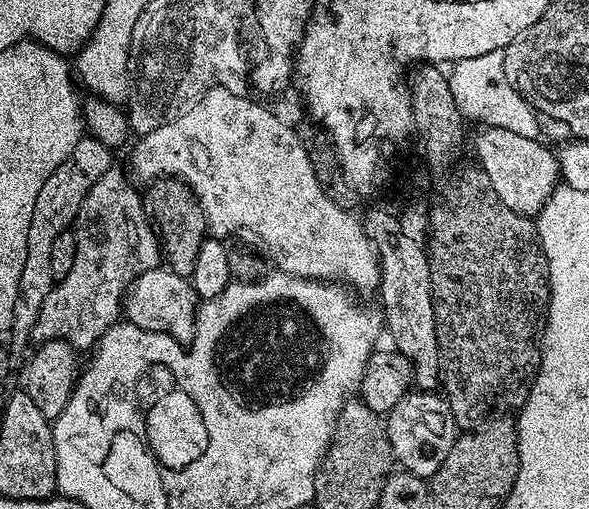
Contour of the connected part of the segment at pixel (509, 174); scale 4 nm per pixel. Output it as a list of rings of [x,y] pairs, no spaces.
[[[484,126],[479,131],[476,136],[475,163],[486,174],[486,178],[490,178],[494,194],[498,194],[505,206],[510,206],[510,210],[518,214],[529,218],[539,216],[550,194],[561,183],[557,153],[540,144],[539,139],[522,138],[522,134],[514,134],[514,130]]]

